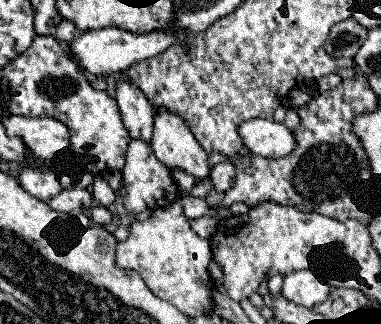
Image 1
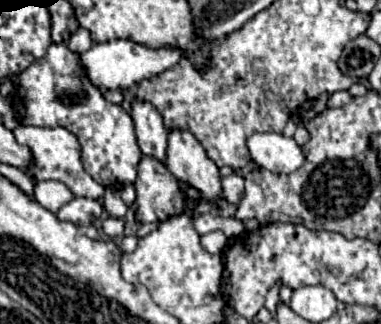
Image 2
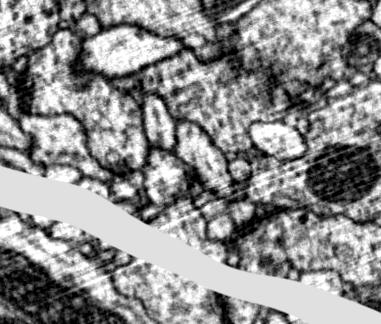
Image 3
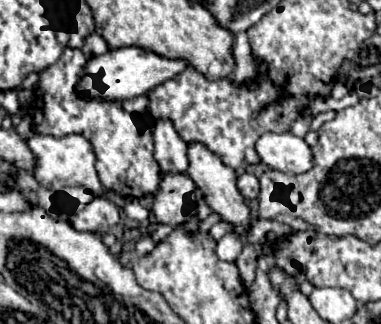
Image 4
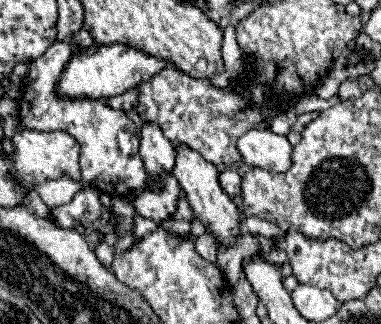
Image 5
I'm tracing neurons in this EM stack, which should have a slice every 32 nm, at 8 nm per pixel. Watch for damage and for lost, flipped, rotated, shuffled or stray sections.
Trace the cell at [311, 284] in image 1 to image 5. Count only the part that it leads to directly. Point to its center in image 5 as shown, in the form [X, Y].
[317, 304]

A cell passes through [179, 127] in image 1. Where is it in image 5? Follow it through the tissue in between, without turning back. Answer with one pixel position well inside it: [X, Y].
[215, 208]

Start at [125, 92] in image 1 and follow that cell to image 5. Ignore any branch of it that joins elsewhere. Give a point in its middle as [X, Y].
[157, 152]

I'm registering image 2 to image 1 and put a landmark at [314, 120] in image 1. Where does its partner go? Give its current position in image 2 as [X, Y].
[326, 136]

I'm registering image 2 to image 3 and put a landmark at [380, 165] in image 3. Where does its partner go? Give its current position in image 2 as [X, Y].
[374, 178]

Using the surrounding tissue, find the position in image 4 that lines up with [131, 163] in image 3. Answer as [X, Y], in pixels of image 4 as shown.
[140, 185]

